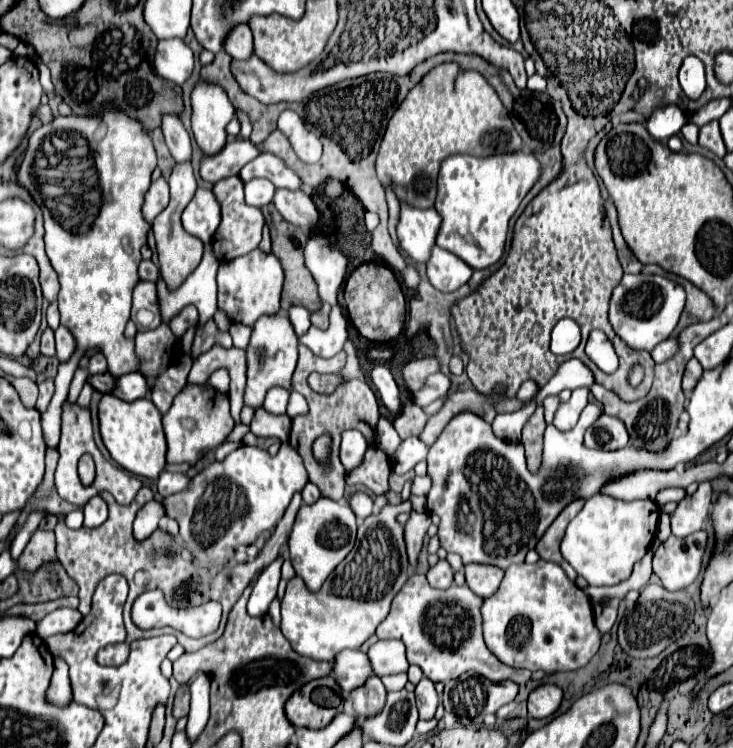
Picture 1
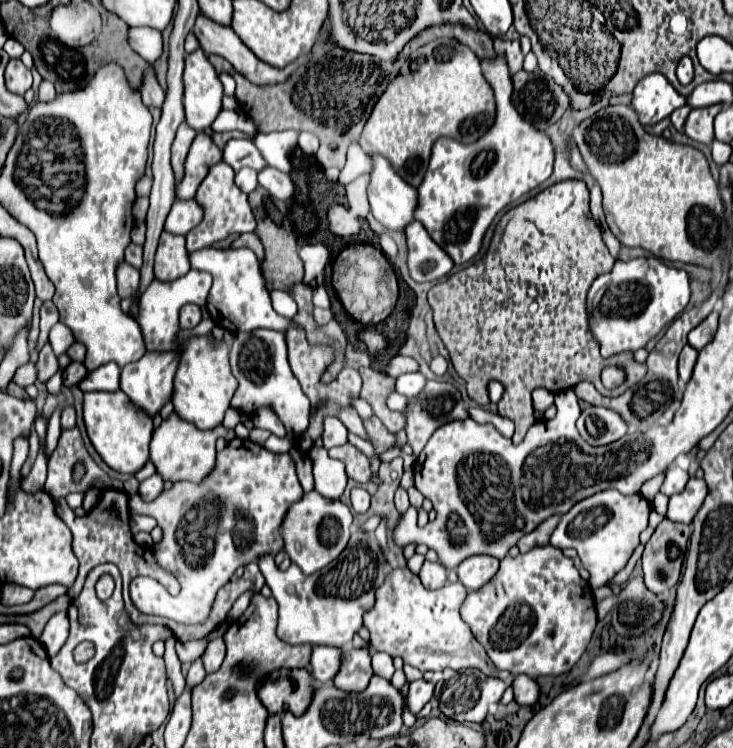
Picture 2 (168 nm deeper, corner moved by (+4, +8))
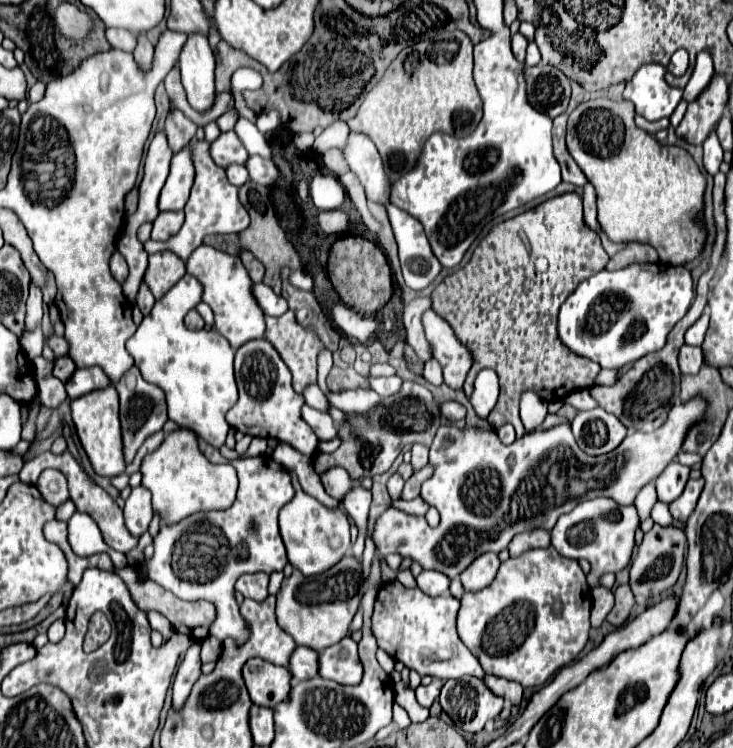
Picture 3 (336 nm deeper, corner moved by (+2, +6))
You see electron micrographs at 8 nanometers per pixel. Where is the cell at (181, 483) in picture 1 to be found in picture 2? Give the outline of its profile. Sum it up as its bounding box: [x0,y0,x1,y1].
[138,475,164,501]

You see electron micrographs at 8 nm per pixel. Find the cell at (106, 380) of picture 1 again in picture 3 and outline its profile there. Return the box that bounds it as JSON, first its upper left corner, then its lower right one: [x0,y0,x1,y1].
[52,357,76,383]

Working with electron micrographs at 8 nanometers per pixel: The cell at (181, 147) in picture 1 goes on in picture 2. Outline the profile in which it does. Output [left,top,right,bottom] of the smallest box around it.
[140,65,164,109]

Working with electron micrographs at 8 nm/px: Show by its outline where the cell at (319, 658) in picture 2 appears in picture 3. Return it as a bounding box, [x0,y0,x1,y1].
[290,647,318,681]

